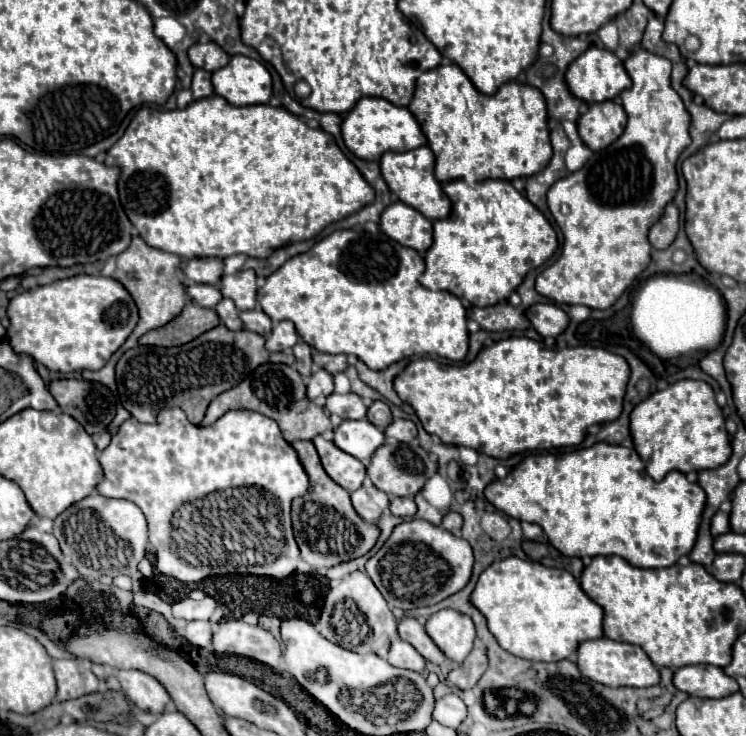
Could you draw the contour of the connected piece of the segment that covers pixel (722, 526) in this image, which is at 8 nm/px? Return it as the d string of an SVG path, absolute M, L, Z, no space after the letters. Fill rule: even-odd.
M720 510L720 512L712 518L712 536L726 534L728 530L730 530L730 516L728 516L728 512Z

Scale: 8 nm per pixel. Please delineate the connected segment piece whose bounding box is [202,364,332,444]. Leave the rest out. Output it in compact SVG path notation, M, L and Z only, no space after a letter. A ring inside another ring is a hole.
M262 364L254 370L254 374L250 374L246 380L242 380L238 386L218 394L210 402L206 416L202 420L202 426L210 426L220 416L224 416L228 410L238 410L238 408L254 410L254 412L260 412L260 414L276 420L278 426L282 428L286 442L290 442L290 444L294 444L296 440L312 440L314 436L322 434L324 430L332 430L332 422L330 422L326 410L318 408L312 400L308 400L306 384L304 384L302 376L298 374L298 370L294 370L288 364Z

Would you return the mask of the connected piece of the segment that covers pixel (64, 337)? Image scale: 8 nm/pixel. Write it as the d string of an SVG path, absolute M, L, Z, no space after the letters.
M82 274L66 280L56 280L52 284L38 286L34 290L14 296L8 304L8 318L10 318L8 340L14 352L28 354L50 370L74 372L74 370L100 370L132 334L134 326L138 324L138 308L134 304L134 298L126 292L126 288L118 280Z

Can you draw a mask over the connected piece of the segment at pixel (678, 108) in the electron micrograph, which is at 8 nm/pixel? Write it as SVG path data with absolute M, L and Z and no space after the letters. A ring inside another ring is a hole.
M636 50L624 66L632 78L632 88L620 94L622 106L628 114L628 124L622 136L600 154L594 154L578 172L560 178L548 190L548 208L564 234L564 244L560 258L548 270L538 274L536 290L560 304L584 304L598 310L610 308L632 280L650 264L652 246L648 242L648 230L662 218L666 204L678 190L676 160L690 144L690 112L686 112L682 98L670 84L672 64L648 50ZM560 206L568 206L568 214L562 214Z

